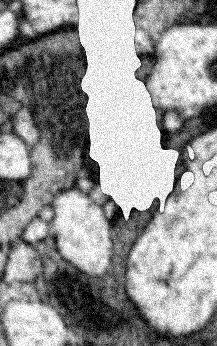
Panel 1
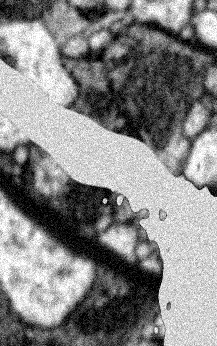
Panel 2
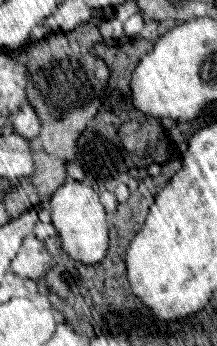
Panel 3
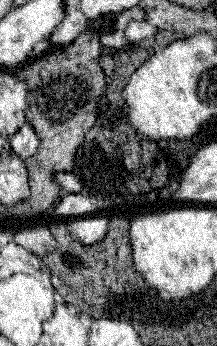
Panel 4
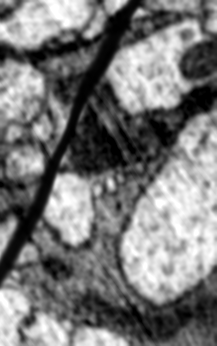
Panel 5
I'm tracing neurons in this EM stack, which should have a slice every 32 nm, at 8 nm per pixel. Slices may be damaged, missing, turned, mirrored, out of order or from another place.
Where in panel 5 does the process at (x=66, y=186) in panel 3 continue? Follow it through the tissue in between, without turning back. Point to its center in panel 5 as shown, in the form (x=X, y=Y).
(x=65, y=201)

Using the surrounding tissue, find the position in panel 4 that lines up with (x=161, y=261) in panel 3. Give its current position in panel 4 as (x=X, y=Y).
(x=163, y=239)

